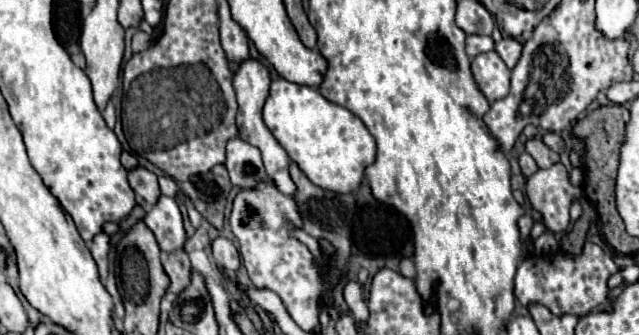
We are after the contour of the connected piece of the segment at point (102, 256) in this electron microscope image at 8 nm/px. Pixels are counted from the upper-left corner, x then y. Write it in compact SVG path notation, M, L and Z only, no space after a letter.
M100 232L100 234L96 234L94 240L88 244L90 254L92 254L92 258L94 258L96 264L98 264L98 272L100 272L100 278L102 278L102 280L106 280L106 276L108 276L108 250L110 250L110 244L108 244L108 242L110 242L108 234Z

